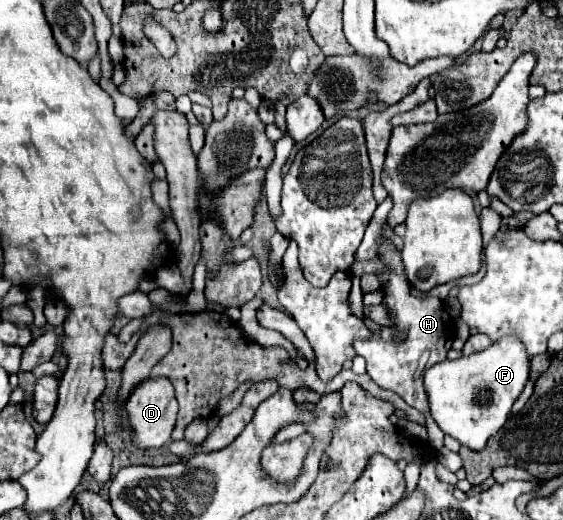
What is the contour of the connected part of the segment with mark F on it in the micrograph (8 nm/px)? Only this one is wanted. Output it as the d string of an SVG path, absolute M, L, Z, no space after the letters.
M505 337L499 343L491 345L489 349L473 353L469 357L459 357L455 361L441 361L425 371L425 391L429 397L431 417L445 435L451 435L461 445L467 445L473 451L481 451L487 439L505 425L511 405L519 397L527 379L529 379L529 357L525 355L525 345L517 341L517 337Z

